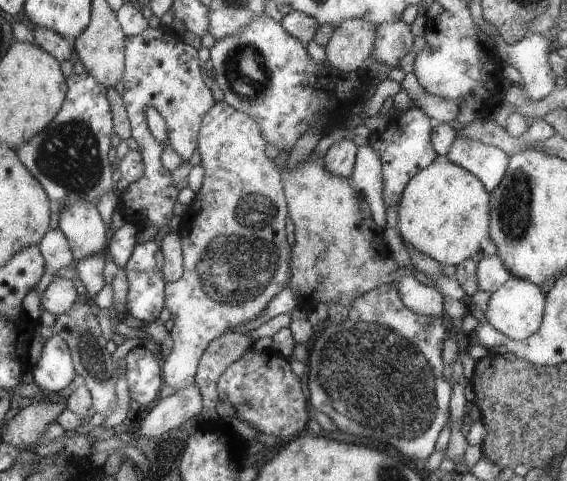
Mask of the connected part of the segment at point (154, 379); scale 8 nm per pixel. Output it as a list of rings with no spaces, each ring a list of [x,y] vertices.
[[[137,345],[127,352],[124,362],[129,400],[146,406],[157,398],[155,396],[163,384],[160,359]]]

